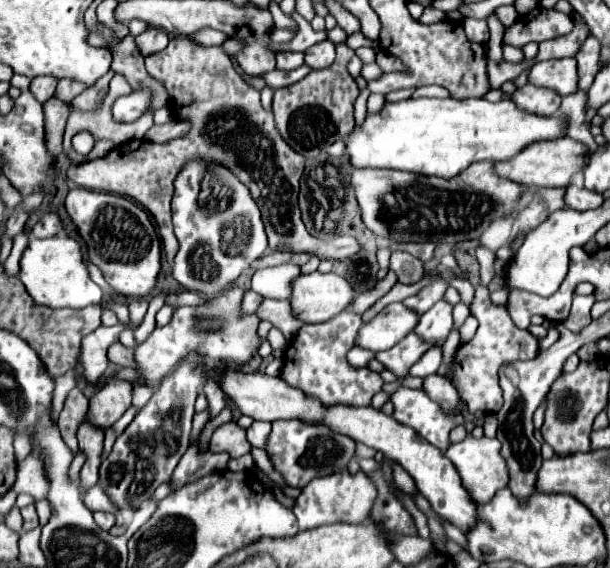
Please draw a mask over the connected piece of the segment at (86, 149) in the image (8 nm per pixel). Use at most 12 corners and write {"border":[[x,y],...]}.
{"border":[[89,133],[75,135],[71,143],[81,155],[89,155],[95,141]]}

